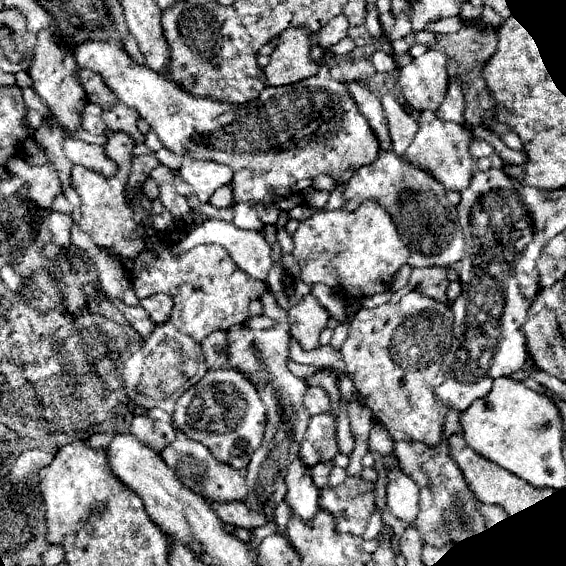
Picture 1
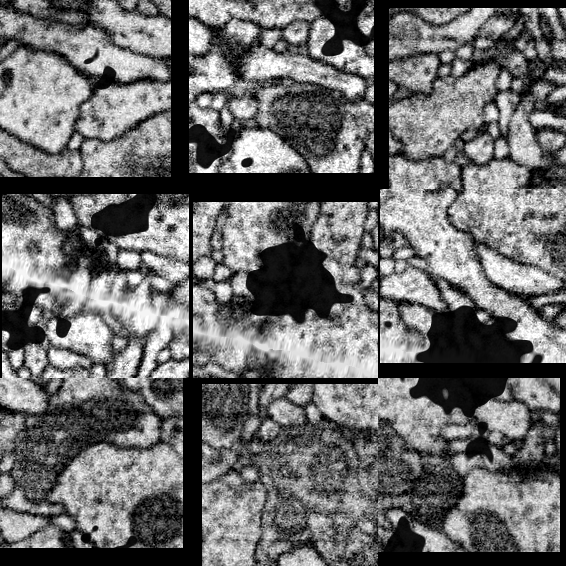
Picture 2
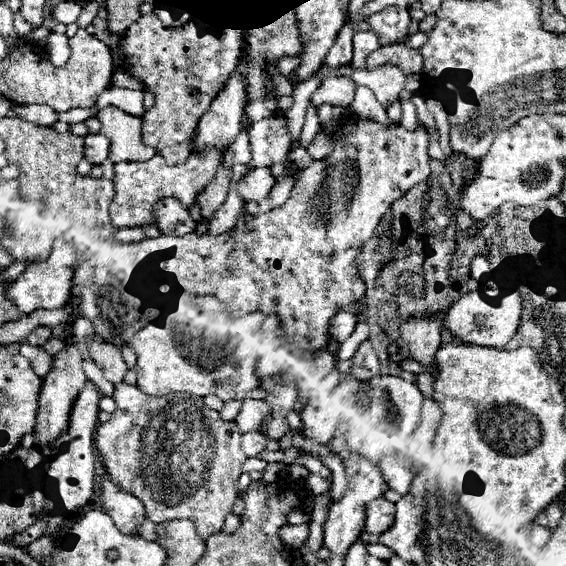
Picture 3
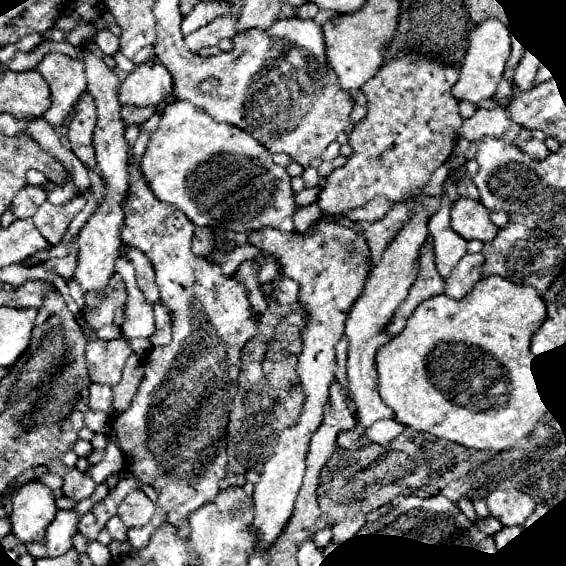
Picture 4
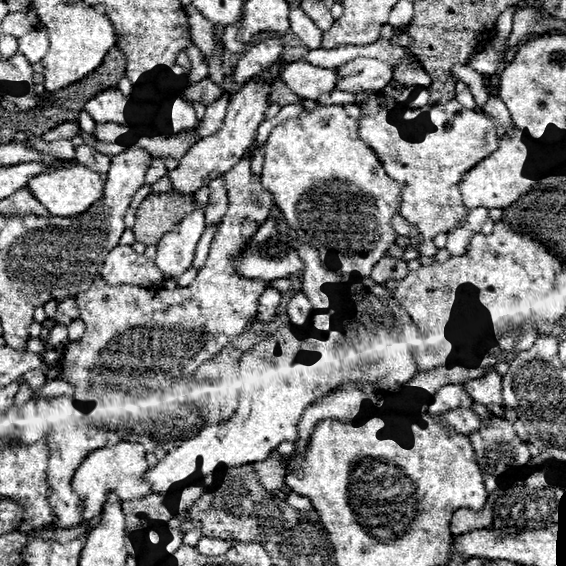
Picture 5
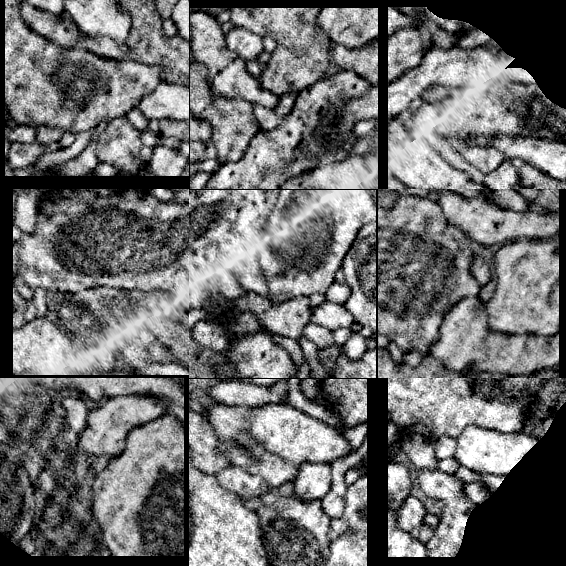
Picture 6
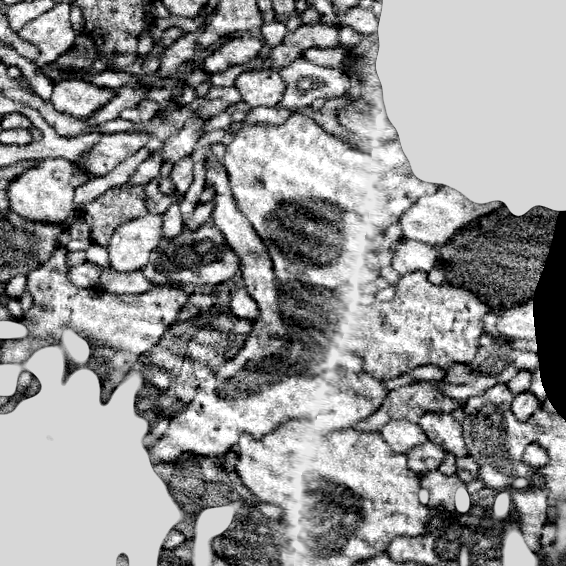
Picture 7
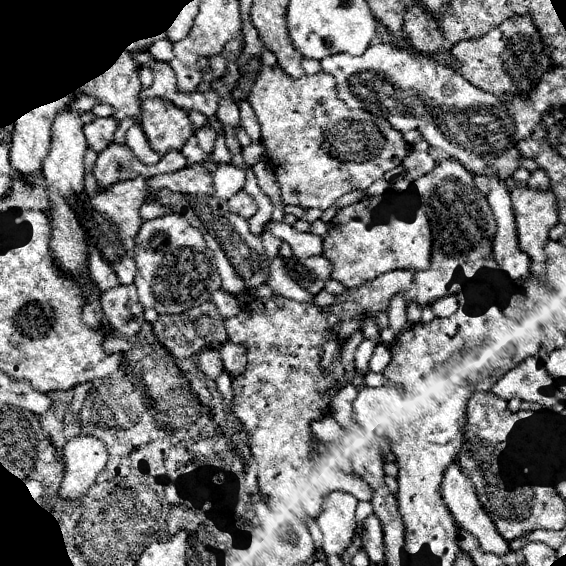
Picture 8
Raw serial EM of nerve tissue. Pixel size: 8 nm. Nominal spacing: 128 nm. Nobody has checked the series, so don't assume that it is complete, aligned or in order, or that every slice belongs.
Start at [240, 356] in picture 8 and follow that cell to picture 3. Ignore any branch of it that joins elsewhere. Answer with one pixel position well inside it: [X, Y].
[340, 326]

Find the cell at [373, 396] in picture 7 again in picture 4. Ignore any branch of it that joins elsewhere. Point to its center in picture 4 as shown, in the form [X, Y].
[331, 264]

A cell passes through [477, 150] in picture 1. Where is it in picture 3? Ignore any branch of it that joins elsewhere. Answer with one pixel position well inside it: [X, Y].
[39, 336]

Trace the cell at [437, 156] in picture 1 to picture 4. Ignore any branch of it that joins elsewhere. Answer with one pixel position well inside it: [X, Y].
[65, 77]

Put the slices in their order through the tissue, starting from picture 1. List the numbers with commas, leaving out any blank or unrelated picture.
1, 8, 2, 3, 6, 4, 5, 7

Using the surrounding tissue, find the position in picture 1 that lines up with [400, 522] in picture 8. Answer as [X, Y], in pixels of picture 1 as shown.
[112, 95]

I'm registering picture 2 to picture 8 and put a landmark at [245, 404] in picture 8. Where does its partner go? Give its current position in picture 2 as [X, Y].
[360, 423]

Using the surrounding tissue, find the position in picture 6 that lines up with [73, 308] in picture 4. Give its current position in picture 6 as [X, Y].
[165, 94]

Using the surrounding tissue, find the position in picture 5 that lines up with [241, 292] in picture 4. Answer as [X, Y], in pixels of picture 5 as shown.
[272, 297]

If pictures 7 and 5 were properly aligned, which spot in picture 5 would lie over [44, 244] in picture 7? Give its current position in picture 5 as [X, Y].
[90, 253]

